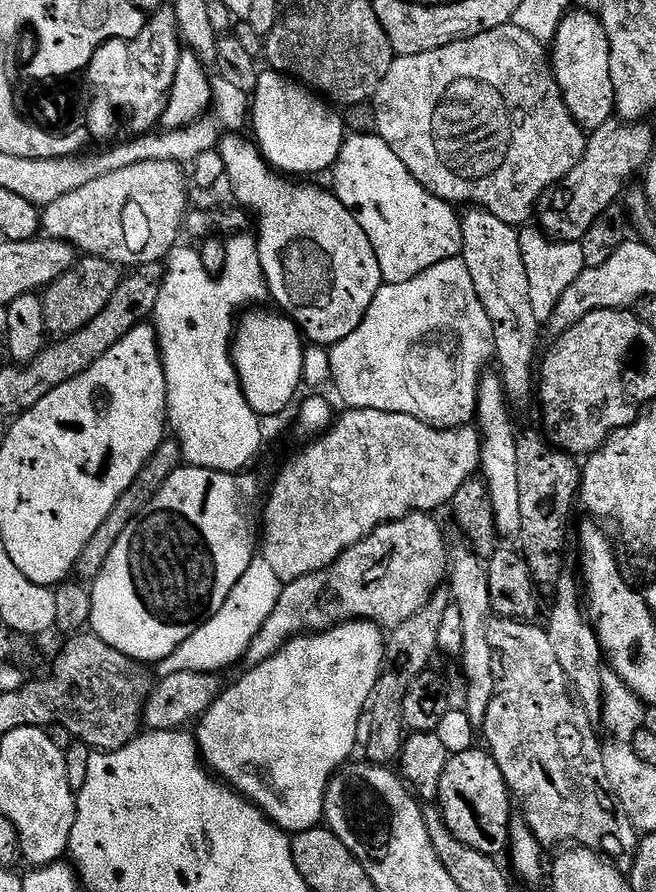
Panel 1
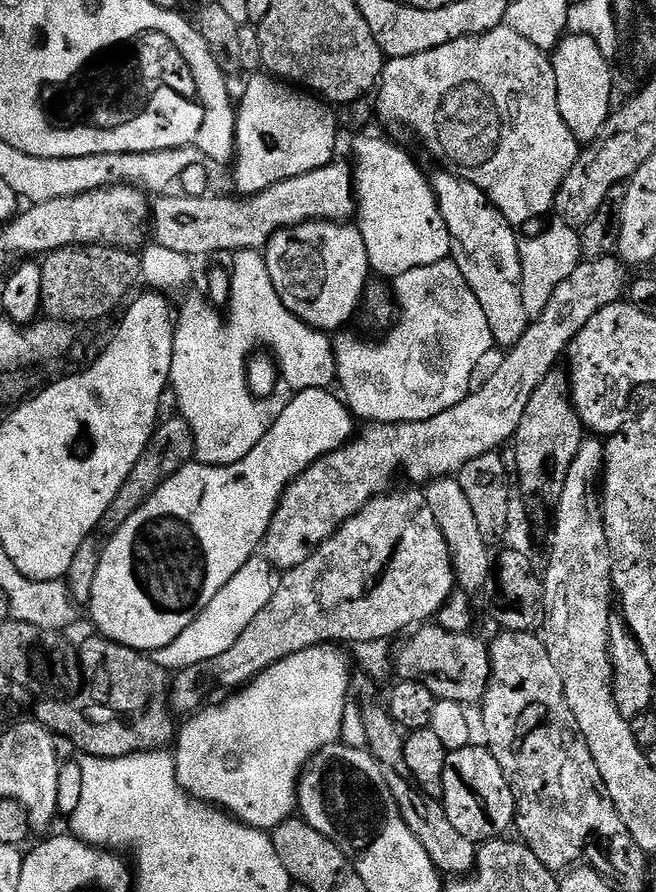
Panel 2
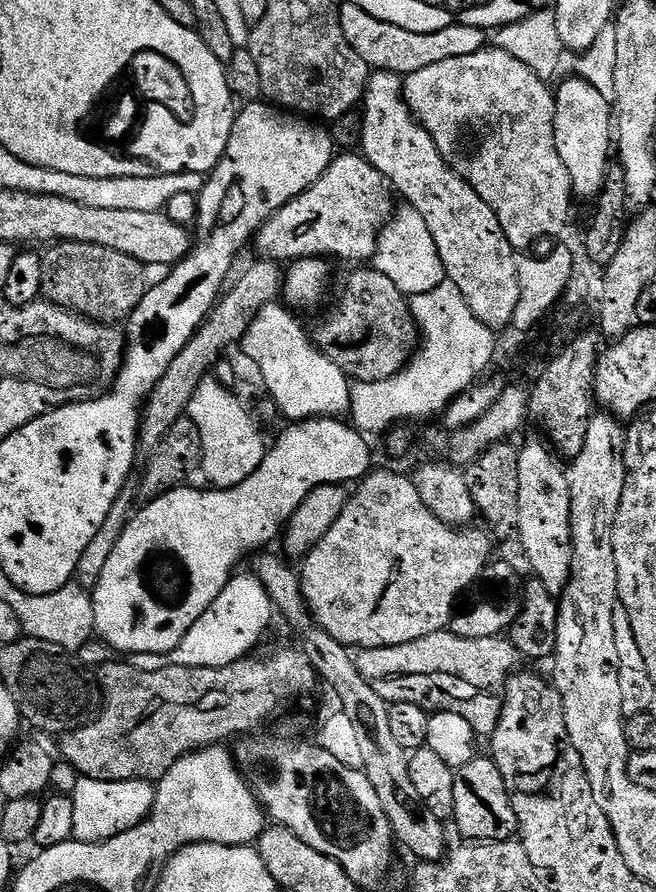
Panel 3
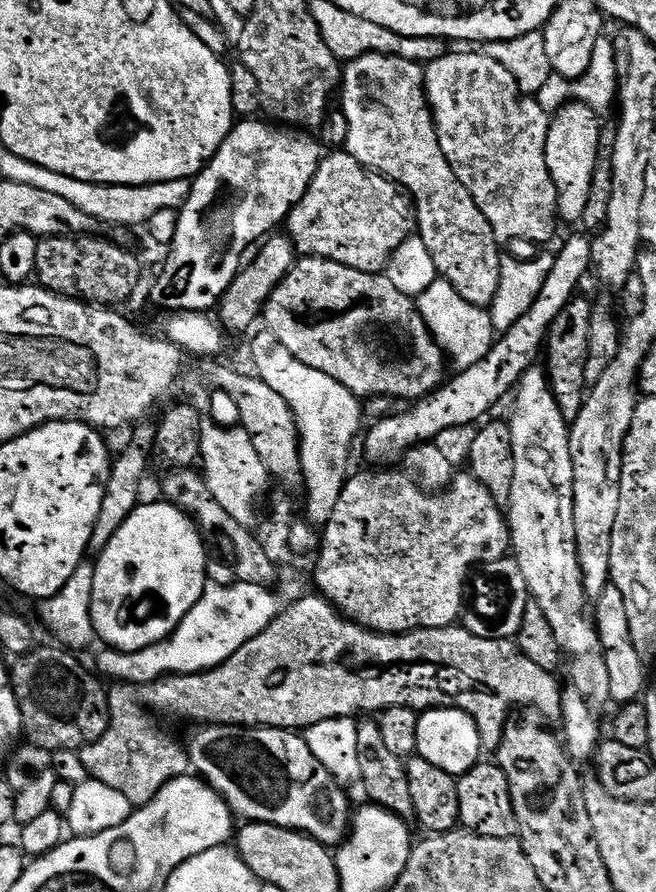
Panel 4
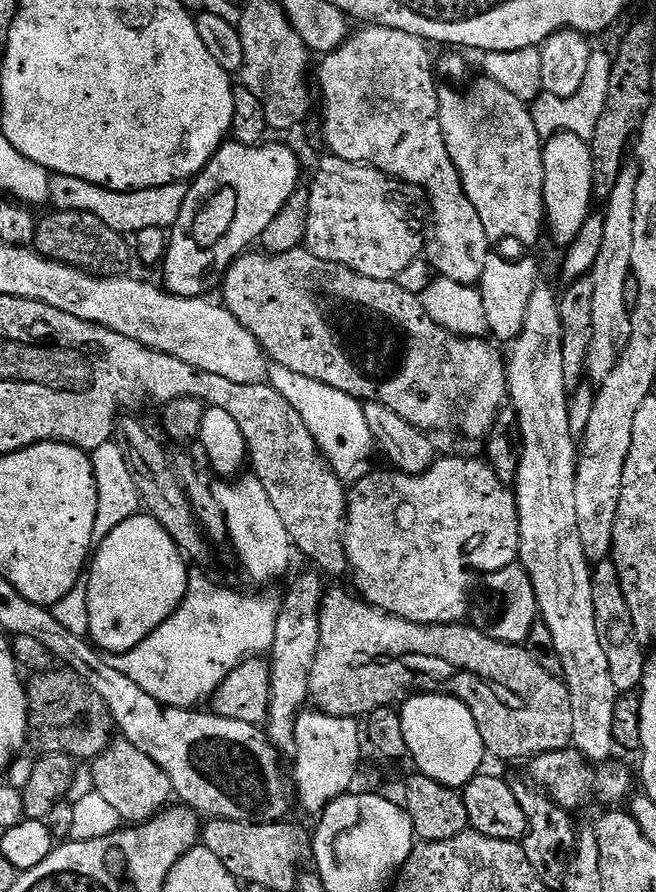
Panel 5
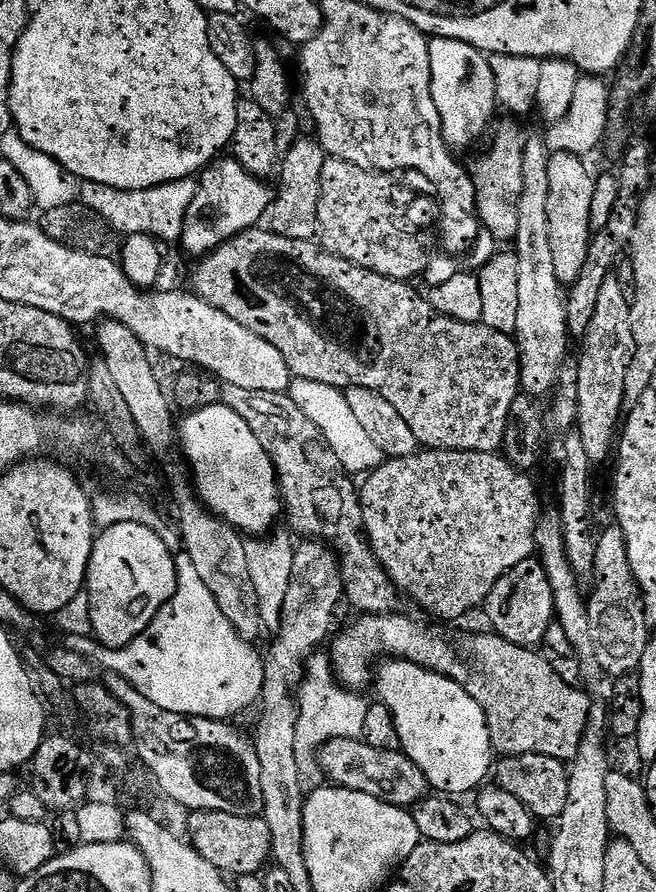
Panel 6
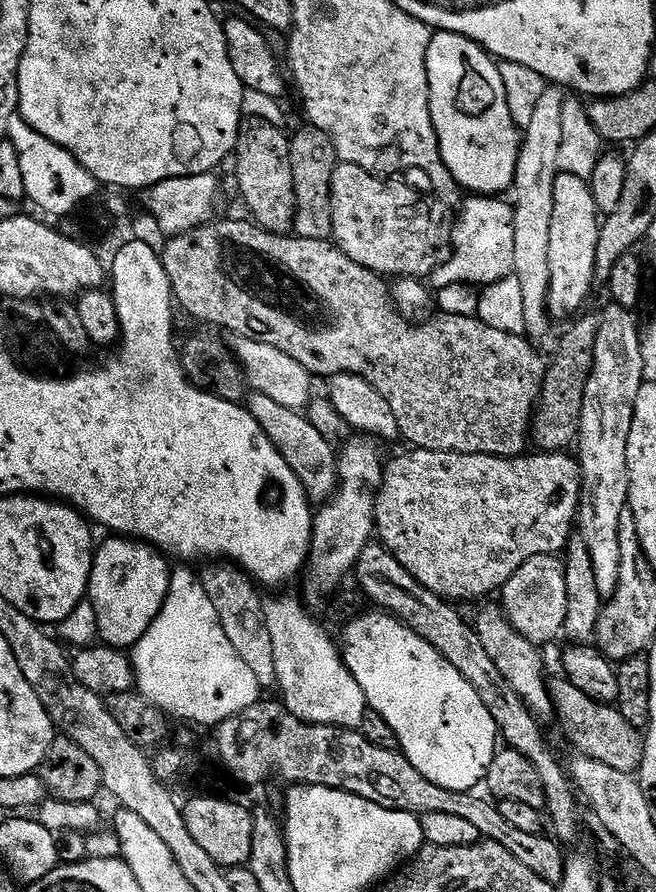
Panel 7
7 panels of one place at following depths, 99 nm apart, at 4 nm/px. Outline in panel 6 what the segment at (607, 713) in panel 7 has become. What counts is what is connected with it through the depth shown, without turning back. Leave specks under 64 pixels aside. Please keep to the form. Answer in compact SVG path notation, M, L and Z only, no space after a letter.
M393 614L391 616L365 616L355 617L357 620L341 634L331 641L332 652L330 659L336 670L336 679L349 690L364 690L374 680L374 665L385 658L399 658L408 660L411 664L417 664L423 668L429 668L443 676L449 676L456 680L482 706L482 710L488 719L488 729L492 735L493 749L501 757L521 756L522 754L546 754L550 758L558 758L565 762L576 759L580 743L588 729L588 716L592 713L593 703L587 700L579 691L577 685L562 682L558 674L554 674L554 666L546 662L546 658L539 651L531 648L523 648L517 644L511 644L495 634L488 636L472 636L460 652L444 636L439 636L432 628L411 620L408 614Z

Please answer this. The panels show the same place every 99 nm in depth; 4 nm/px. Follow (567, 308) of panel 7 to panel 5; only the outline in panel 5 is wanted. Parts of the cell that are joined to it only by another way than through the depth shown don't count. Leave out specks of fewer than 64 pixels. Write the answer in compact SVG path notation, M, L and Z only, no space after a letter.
M560 132L547 137L544 146L544 214L546 232L561 246L572 244L590 215L592 194L592 160L589 141L575 132Z

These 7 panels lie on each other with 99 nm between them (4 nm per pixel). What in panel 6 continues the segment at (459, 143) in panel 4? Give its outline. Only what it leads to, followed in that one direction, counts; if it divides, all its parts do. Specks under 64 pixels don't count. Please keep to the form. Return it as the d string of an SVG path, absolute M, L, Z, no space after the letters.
M501 119L491 133L492 145L489 146L488 152L482 153L470 164L470 175L476 187L476 211L483 231L489 232L498 242L512 242L518 234L518 204L524 193L522 170L529 137L524 136L515 119L504 119L508 120Z

